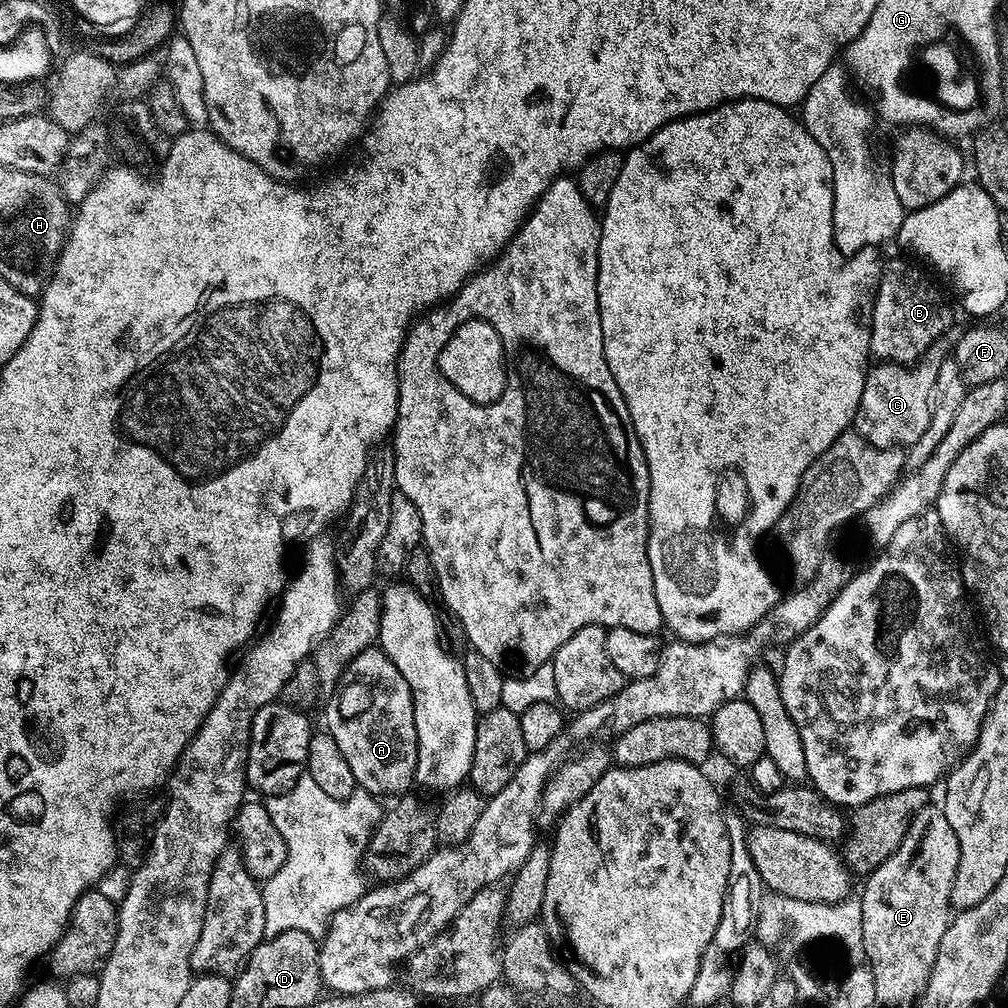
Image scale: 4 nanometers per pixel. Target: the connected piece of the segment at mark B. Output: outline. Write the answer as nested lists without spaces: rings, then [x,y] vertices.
[[[904,260],[883,265],[880,282],[876,285],[870,338],[870,352],[877,361],[912,366],[927,354],[935,340],[945,335],[944,331],[951,324],[952,312],[943,294],[914,265]]]

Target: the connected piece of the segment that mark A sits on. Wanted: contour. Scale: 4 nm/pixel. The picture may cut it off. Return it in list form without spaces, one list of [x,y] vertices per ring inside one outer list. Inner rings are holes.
[[[379,647],[367,648],[350,666],[344,669],[344,677],[340,679],[338,697],[340,708],[332,708],[328,712],[326,731],[338,742],[338,750],[350,762],[350,770],[354,770],[357,785],[365,793],[377,792],[380,796],[404,794],[408,787],[413,787],[416,774],[416,727],[414,726],[414,702],[412,691],[402,678],[398,666],[390,662],[386,653]]]

